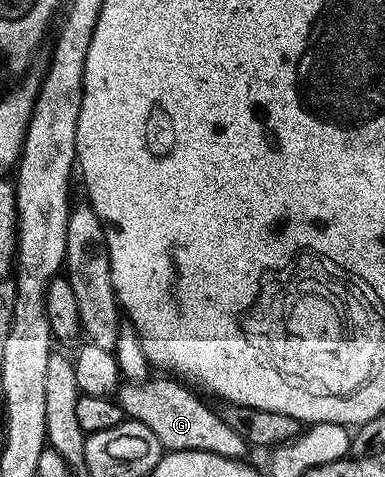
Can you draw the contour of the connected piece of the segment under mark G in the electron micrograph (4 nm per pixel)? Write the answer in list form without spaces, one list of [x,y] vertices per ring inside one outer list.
[[[151,379],[146,383],[126,382],[117,389],[116,400],[122,403],[127,417],[144,422],[160,438],[166,452],[215,452],[229,460],[242,460],[248,445],[232,427],[220,418],[215,409],[206,405],[196,393],[170,380]]]

